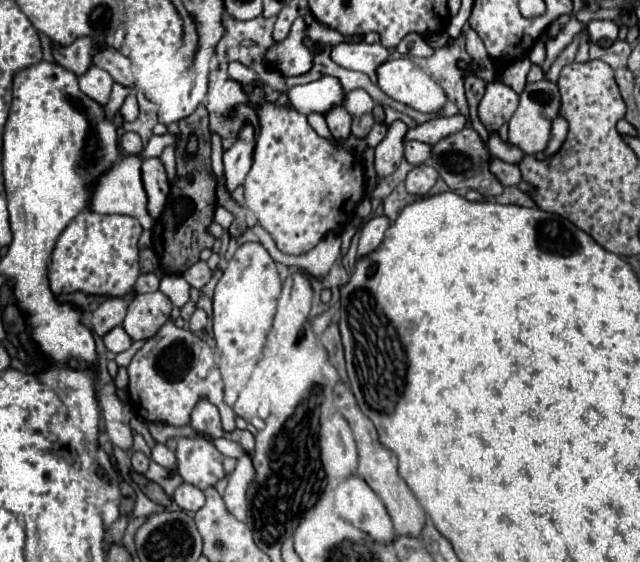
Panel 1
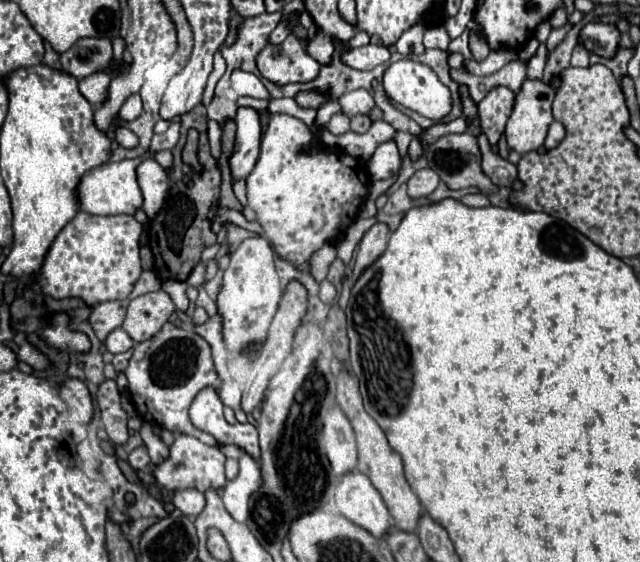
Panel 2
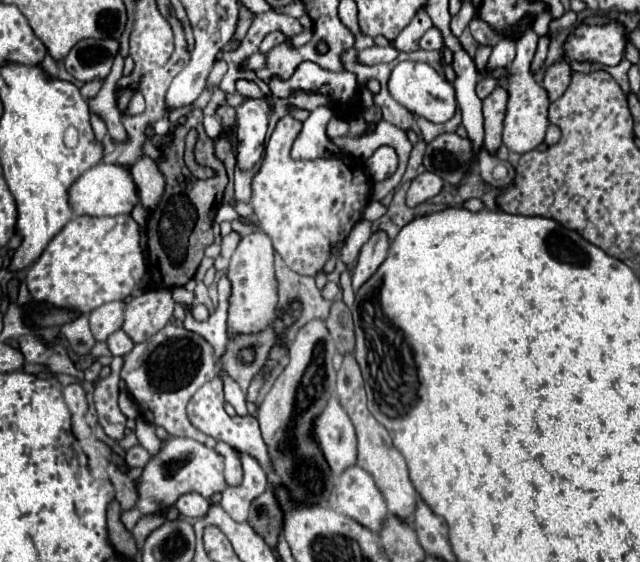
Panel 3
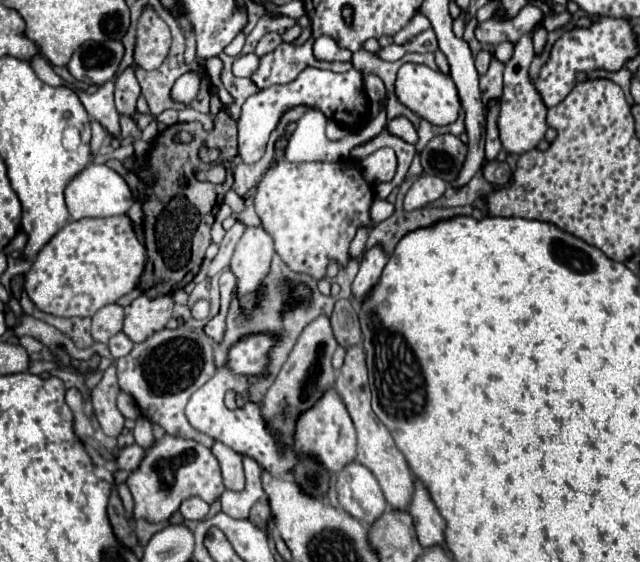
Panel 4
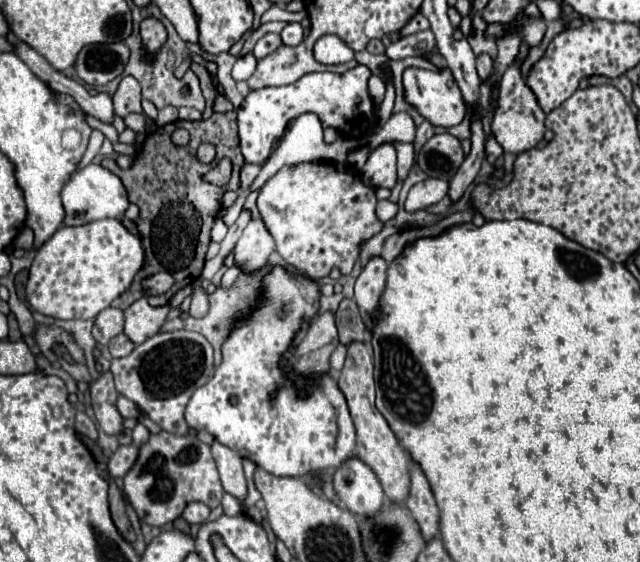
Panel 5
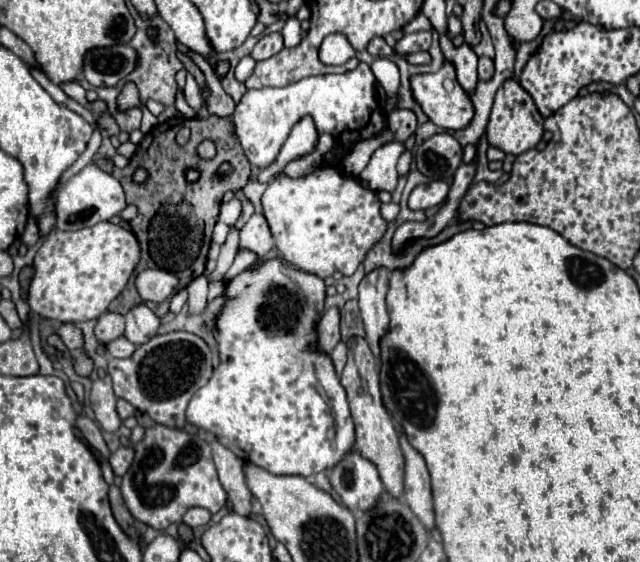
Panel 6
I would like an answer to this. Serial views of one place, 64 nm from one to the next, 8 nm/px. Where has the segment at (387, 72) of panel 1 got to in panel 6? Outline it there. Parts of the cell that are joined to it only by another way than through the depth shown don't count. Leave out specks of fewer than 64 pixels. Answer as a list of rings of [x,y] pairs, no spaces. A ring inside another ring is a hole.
[[[444,62],[444,66],[434,74],[414,74],[414,76],[410,76],[410,88],[412,88],[414,100],[422,106],[424,114],[440,128],[460,130],[460,128],[468,126],[468,122],[474,116],[472,102],[468,98],[468,94],[460,88],[460,84],[456,80],[456,72],[454,72],[452,64],[448,64],[448,62]]]

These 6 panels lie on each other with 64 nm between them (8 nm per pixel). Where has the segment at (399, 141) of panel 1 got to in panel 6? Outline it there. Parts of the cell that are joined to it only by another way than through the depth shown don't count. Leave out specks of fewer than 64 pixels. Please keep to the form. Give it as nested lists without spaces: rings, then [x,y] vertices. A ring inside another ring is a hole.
[[[390,142],[390,144],[380,146],[372,154],[368,166],[362,170],[360,182],[366,188],[372,188],[374,192],[380,192],[380,190],[392,192],[398,182],[396,162],[402,152],[404,152],[404,144],[400,144],[400,142]]]

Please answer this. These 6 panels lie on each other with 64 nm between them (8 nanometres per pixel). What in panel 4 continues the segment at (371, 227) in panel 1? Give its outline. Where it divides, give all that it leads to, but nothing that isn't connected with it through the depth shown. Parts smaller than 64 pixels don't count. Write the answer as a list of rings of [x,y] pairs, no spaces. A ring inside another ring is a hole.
[[[374,246],[364,252],[360,260],[360,270],[352,282],[352,294],[356,296],[356,300],[362,300],[370,292],[372,284],[380,280],[380,272],[384,270],[386,262],[388,262],[388,254],[382,250],[382,246]]]

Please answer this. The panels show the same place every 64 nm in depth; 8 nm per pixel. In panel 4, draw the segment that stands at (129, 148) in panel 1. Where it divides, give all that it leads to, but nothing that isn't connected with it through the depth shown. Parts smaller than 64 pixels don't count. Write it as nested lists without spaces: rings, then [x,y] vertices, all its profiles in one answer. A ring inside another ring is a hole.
[[[116,76],[110,78],[108,82],[104,82],[98,88],[98,92],[94,92],[94,94],[88,94],[88,92],[78,90],[78,88],[74,88],[74,90],[78,92],[86,112],[92,118],[96,118],[108,130],[110,136],[120,138],[120,122],[118,122],[120,114],[118,114],[118,110],[114,106],[114,84],[116,84]]]

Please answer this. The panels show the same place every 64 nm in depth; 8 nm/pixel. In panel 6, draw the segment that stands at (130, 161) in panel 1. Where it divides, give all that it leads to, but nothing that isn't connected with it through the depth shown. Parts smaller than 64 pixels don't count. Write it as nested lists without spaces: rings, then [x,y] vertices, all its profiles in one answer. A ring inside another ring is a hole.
[[[92,162],[82,172],[78,172],[66,184],[60,186],[56,194],[56,216],[58,216],[56,228],[80,230],[86,226],[94,226],[102,220],[110,220],[112,216],[118,216],[124,208],[126,208],[126,198],[120,182]]]

